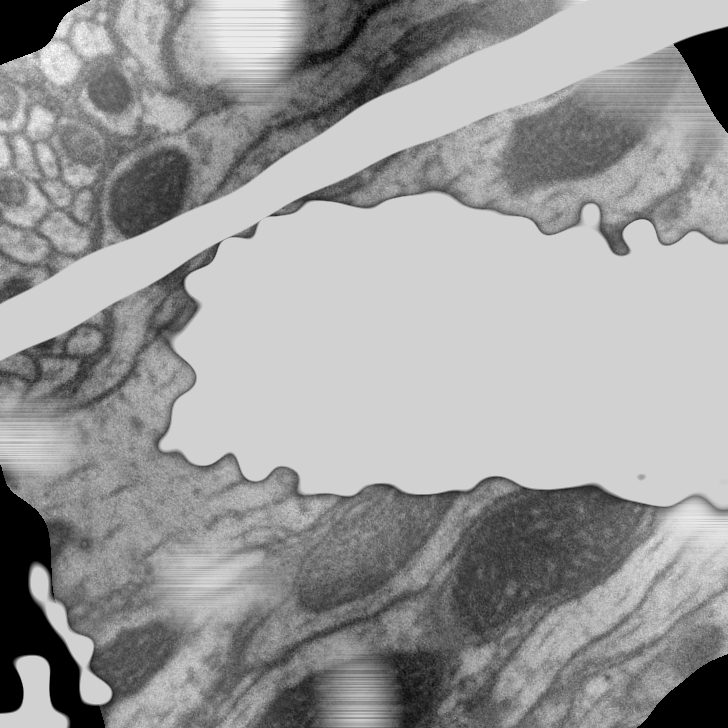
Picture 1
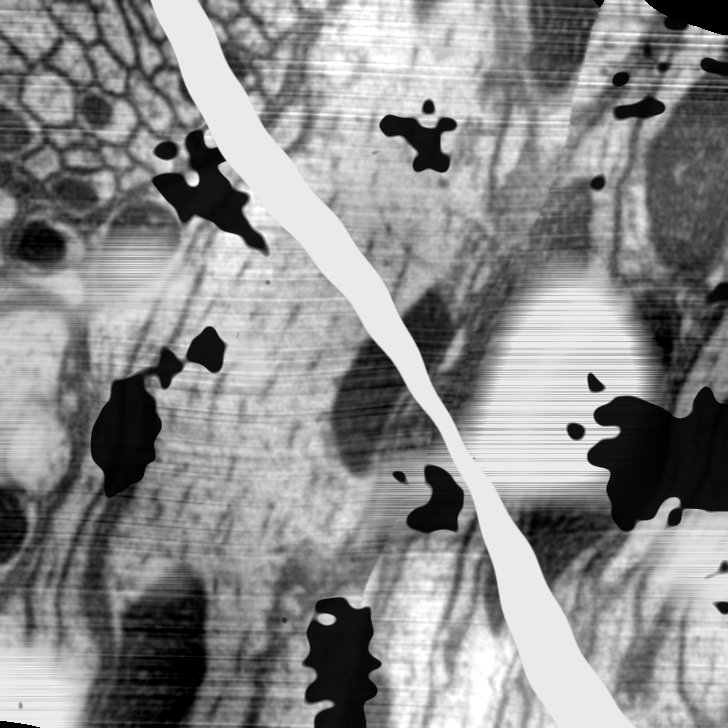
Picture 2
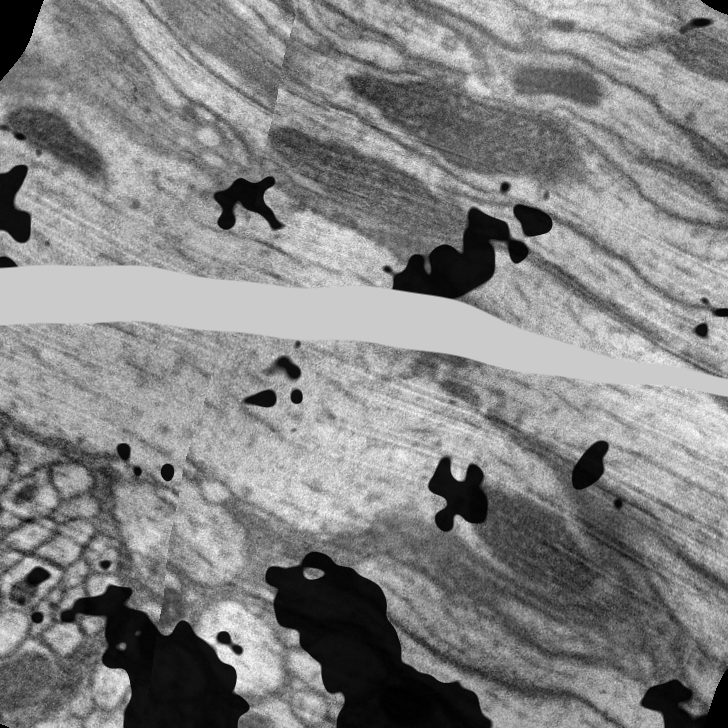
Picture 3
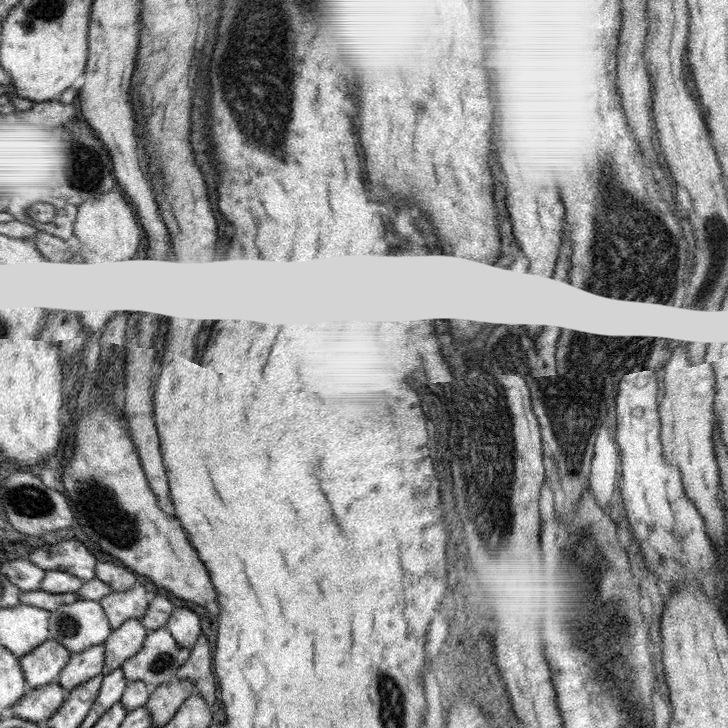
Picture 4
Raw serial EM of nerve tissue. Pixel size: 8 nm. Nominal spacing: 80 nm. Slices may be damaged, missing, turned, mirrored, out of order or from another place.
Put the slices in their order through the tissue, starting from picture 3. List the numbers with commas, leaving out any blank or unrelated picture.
3, 4, 2, 1

